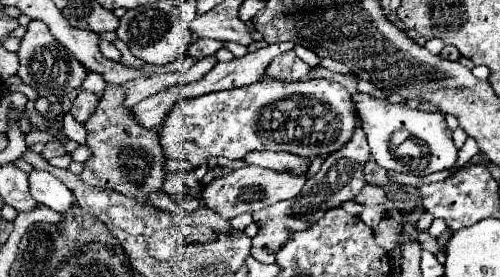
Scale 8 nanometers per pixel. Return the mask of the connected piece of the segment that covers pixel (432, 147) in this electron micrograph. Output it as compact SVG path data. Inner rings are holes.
M361 92L353 94L353 102L357 104L361 128L367 134L371 156L375 158L375 162L381 168L393 170L393 172L405 172L405 174L413 174L413 176L425 176L425 174L439 172L439 170L451 170L457 164L457 148L451 140L451 130L447 128L445 116L441 112L409 110L405 104L389 104L389 102L375 100L375 98L371 98L367 94L361 94ZM399 130L407 130L409 138L403 144L395 146L393 144L393 134L399 132ZM413 148L417 148L419 152L423 150L423 156L427 156L427 166L425 168L415 168Z

